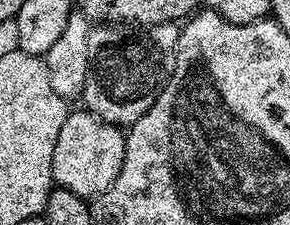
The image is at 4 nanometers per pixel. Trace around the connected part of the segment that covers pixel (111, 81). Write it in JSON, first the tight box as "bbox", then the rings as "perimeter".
{"bbox":[80,23,179,127],"perimeter":[[[125,23],[95,24],[88,35],[88,79],[80,98],[85,112],[96,115],[104,123],[129,127],[152,107],[158,93],[166,85],[170,71],[174,68],[174,50],[178,43],[179,26],[174,23],[131,27]]]}

